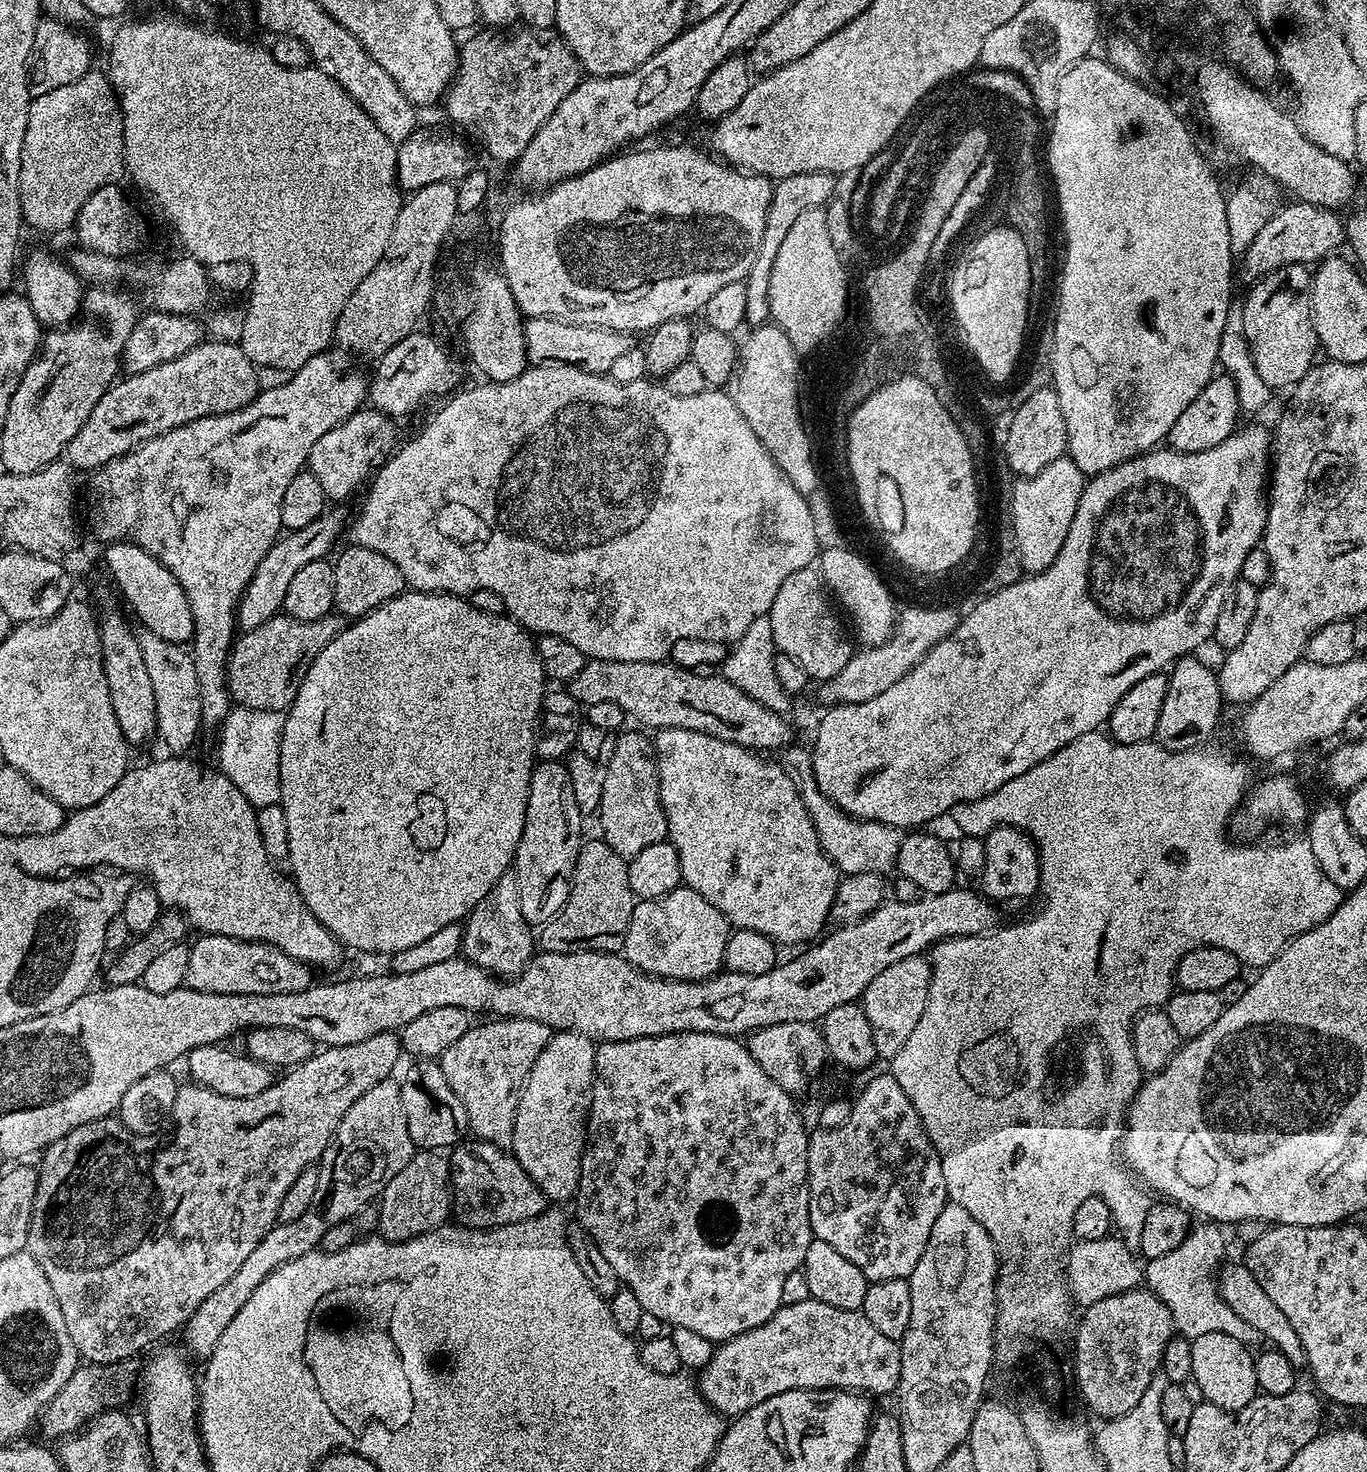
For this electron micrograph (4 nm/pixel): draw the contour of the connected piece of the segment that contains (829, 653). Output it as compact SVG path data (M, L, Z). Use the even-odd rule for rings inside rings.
M809 566L790 574L790 578L778 586L778 598L774 598L767 614L777 649L794 658L794 662L798 662L798 666L802 666L808 677L816 682L834 678L834 674L838 674L842 666L850 662L854 651L853 641L850 636L848 641L835 611L837 609L830 603L829 593L819 571Z

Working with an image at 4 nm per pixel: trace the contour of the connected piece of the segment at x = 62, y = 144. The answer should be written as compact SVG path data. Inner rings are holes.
M89 70L78 82L58 86L47 94L31 97L32 105L26 122L26 138L22 146L20 167L20 205L23 223L40 232L64 232L73 227L78 210L86 198L107 184L117 183L125 175L124 119L120 113L120 99L103 71Z

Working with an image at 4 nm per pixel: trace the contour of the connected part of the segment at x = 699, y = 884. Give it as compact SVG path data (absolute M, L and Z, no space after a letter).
M659 729L654 736L654 759L656 773L660 779L660 801L668 822L668 840L678 850L678 858L682 862L683 883L698 894L702 894L706 902L713 904L728 919L733 929L754 930L780 946L783 944L804 946L815 941L825 931L824 923L832 916L832 905L836 903L836 885L840 883L842 876L820 844L815 822L812 821L801 790L797 781L790 775L789 769L783 763L775 760L775 764L774 761L763 760L760 756L763 755L759 751L743 748L722 738L714 738L710 734L702 734L698 730Z

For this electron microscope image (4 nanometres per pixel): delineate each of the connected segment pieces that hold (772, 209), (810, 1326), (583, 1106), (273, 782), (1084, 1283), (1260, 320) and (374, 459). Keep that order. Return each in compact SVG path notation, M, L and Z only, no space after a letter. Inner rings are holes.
M803 172L790 174L790 178L782 178L773 183L770 206L766 214L766 230L762 230L762 242L754 258L754 266L750 266L746 277L746 321L749 325L769 323L770 270L774 266L774 258L778 258L782 238L786 238L786 233L790 231L790 226L794 226L794 221L802 210L824 208L835 197L832 195L836 192L836 180L837 177L831 172Z
M809 1299L806 1302L794 1302L793 1304L781 1304L779 1310L762 1326L754 1326L754 1330L746 1330L746 1334L738 1334L734 1338L723 1341L715 1349L712 1360L705 1364L698 1372L698 1387L704 1393L704 1399L712 1405L712 1411L720 1413L725 1418L735 1418L758 1406L758 1402L766 1402L766 1398L774 1398L774 1394L782 1394L786 1390L802 1390L803 1388L846 1388L853 1392L867 1394L869 1397L884 1396L887 1392L895 1393L900 1387L900 1346L897 1341L886 1338L864 1316L863 1311L851 1312L850 1310L838 1310L838 1306L826 1306L826 1302L818 1302Z
M557 1031L534 1062L520 1093L511 1153L549 1201L571 1201L578 1190L584 1157L597 1045L580 1032Z
M233 707L218 729L220 745L216 748L216 756L220 759L219 771L224 773L238 790L247 798L255 809L272 806L280 802L280 739L284 729L284 712L274 710L254 710L253 708Z
M1112 1239L1076 1240L1068 1249L1066 1288L1081 1309L1094 1306L1094 1302L1102 1302L1102 1298L1139 1288L1145 1283L1146 1272L1137 1253L1133 1249L1132 1253L1122 1241Z
M1287 264L1251 285L1248 297L1244 300L1244 309L1239 309L1242 326L1246 326L1246 342L1250 346L1250 354L1254 358L1254 370L1258 370L1262 382L1273 390L1291 389L1297 384L1312 365L1318 360L1316 331L1312 321L1312 278L1313 273L1302 264Z
M361 406L350 418L334 426L334 430L326 430L326 434L314 442L314 450L310 450L306 468L314 474L314 478L318 478L329 501L346 499L388 459L398 444L396 424L397 421L385 412L379 412L371 406Z

